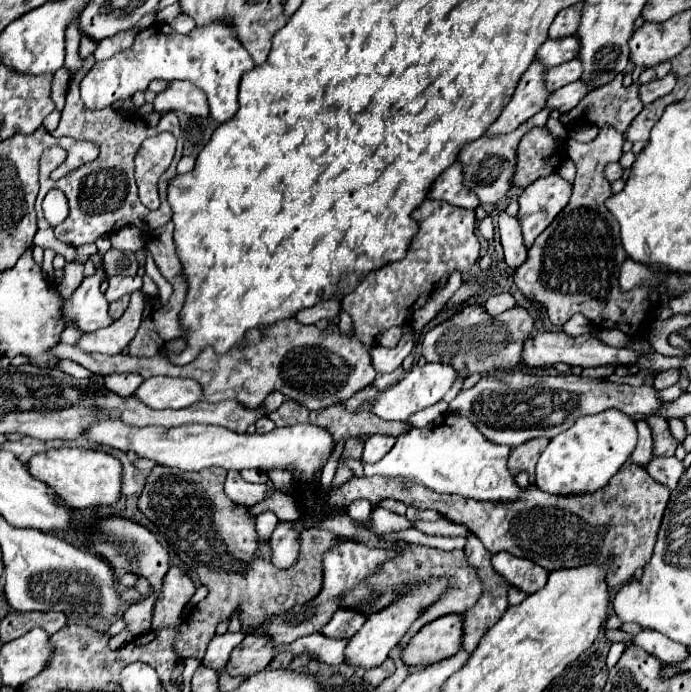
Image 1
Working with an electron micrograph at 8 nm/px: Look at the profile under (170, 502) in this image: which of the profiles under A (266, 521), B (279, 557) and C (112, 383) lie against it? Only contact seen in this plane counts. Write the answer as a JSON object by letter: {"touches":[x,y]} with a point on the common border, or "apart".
{"A":{"touches":[257,533]},"B":{"touches":[296,560]},"C":"apart"}

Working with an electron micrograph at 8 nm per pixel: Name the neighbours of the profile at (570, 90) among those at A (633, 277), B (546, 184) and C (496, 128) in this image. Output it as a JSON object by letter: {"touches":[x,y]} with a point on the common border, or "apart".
{"A":"apart","B":"apart","C":{"touches":[547,99]}}

